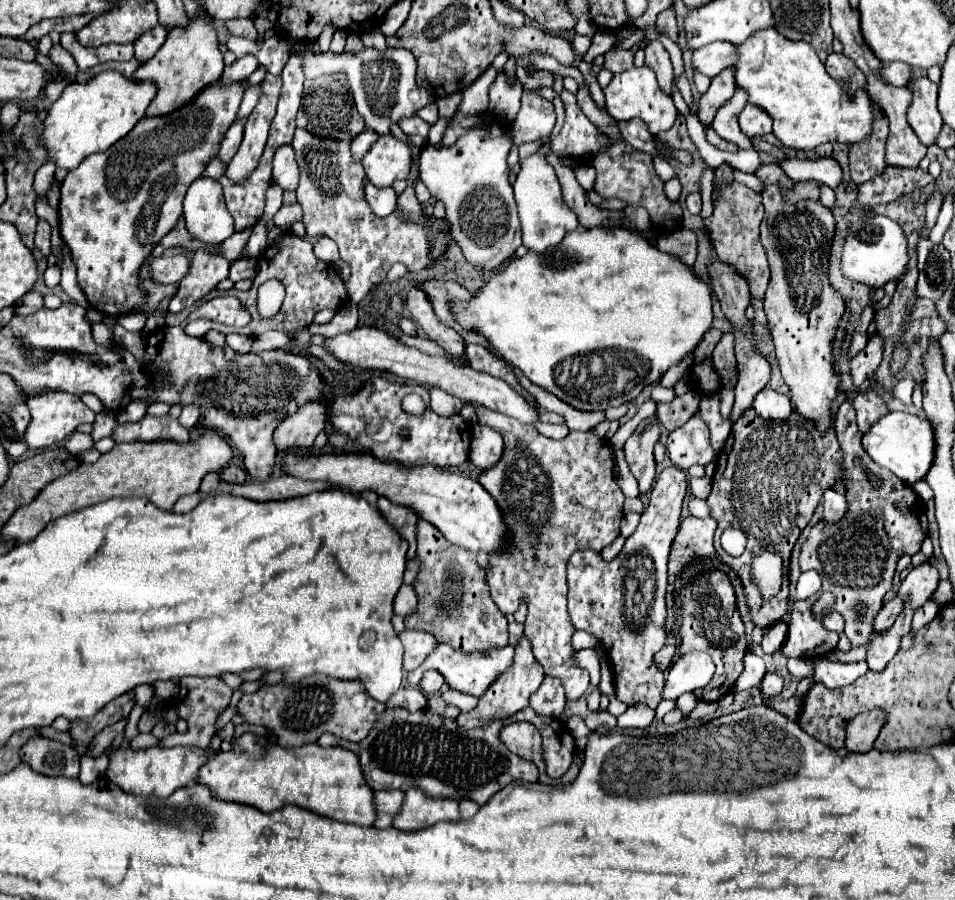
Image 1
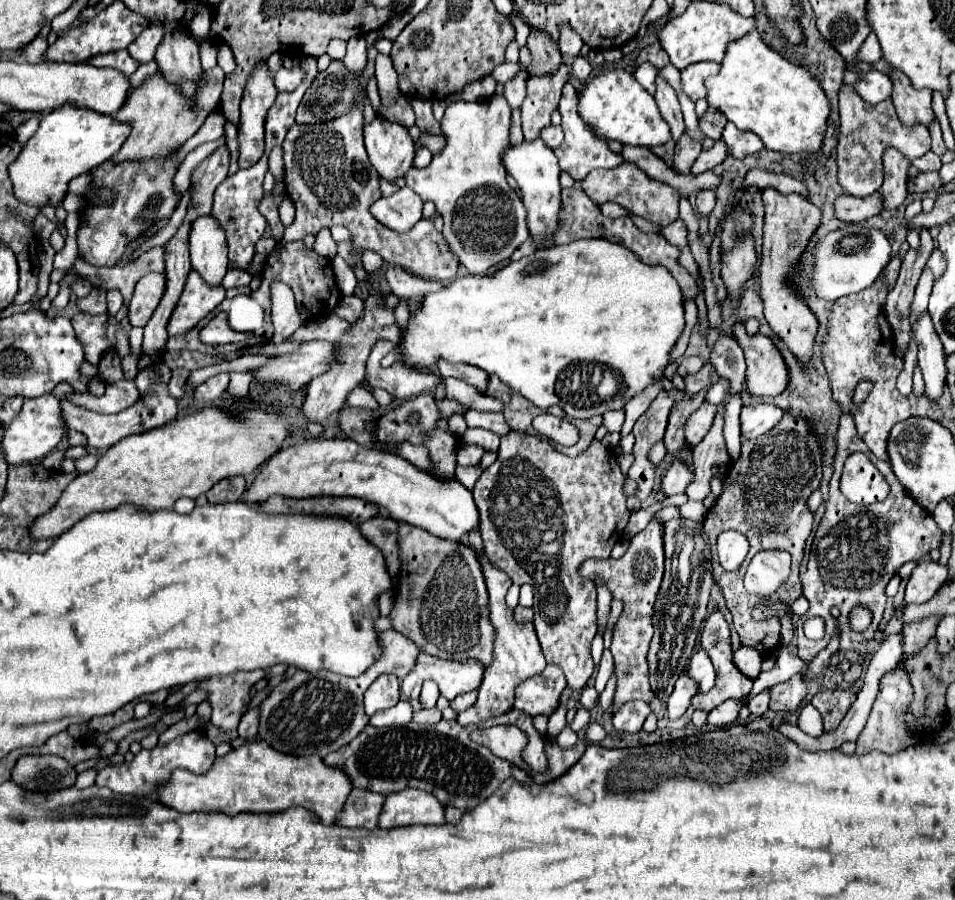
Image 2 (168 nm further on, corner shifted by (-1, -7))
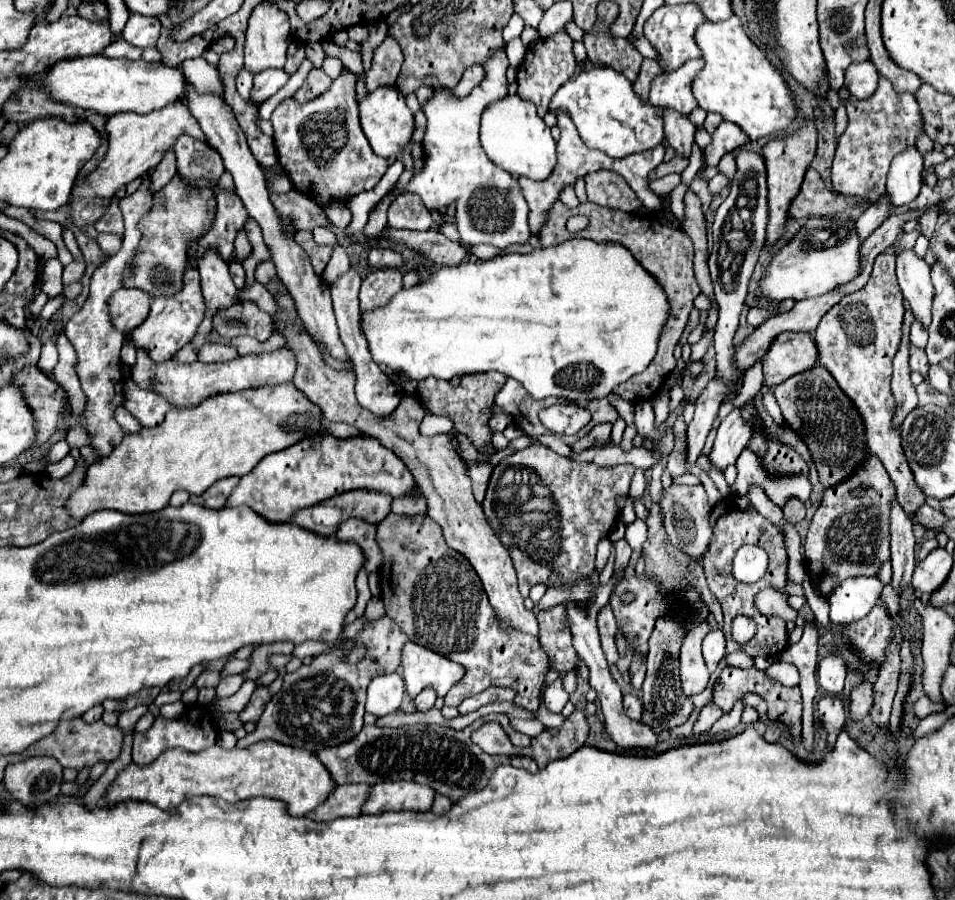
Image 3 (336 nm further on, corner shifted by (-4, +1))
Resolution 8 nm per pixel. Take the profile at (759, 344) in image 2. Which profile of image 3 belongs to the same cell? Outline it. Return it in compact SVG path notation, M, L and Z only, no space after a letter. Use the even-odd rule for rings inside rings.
M779 333L763 355L763 383L775 387L789 377L811 369L817 361L817 347L811 333Z

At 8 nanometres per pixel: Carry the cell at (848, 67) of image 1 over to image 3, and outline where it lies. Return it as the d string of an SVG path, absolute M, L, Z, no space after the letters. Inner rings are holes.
M879 79L879 87L869 99L847 99L849 123L845 133L839 137L835 151L831 181L835 193L859 195L867 199L879 199L885 193L885 181L891 161L901 151L915 145L917 137L925 133L923 115L913 95L895 95L895 89L887 79Z

